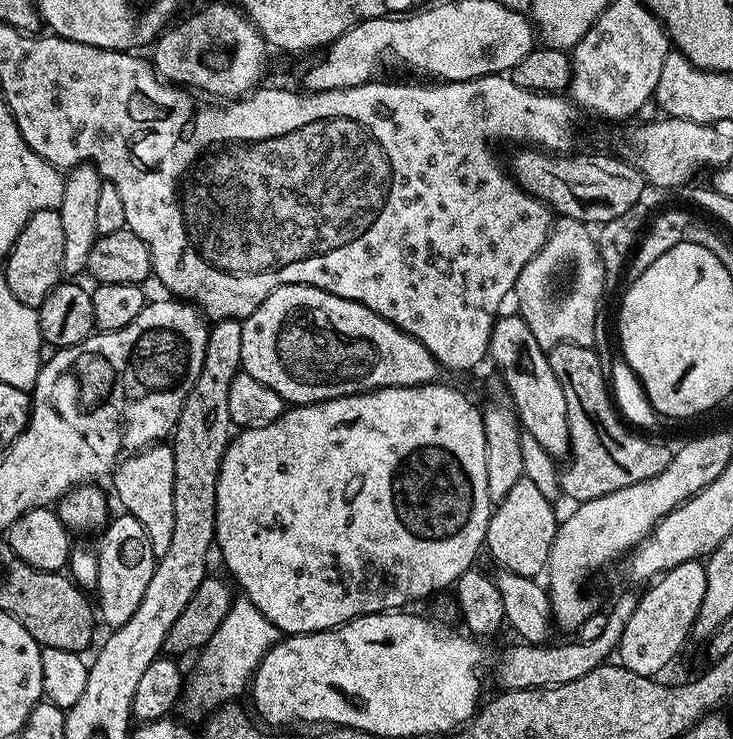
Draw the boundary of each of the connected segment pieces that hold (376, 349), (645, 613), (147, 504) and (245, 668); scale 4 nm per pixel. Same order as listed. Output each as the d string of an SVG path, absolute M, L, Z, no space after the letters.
M287 284L275 288L258 305L254 314L244 317L240 366L243 372L250 374L250 378L258 378L262 386L270 386L274 394L292 406L317 404L359 392L372 392L375 388L417 388L420 384L437 383L442 375L434 354L424 349L413 336L374 314L374 310L309 284Z
M700 560L682 562L663 576L653 579L637 599L634 614L622 633L618 649L619 663L634 674L653 678L680 652L680 647L690 640L692 626L706 594L706 570Z
M157 442L127 458L121 459L111 473L110 481L127 515L138 518L152 543L154 554L166 554L170 534L174 532L174 454L167 443Z
M236 598L232 601L226 618L214 630L214 634L203 648L199 649L200 661L196 664L192 676L186 680L186 695L182 704L188 708L197 708L203 714L211 713L220 707L245 695L250 681L256 674L256 668L262 662L264 655L281 639L279 628L268 621L246 598Z

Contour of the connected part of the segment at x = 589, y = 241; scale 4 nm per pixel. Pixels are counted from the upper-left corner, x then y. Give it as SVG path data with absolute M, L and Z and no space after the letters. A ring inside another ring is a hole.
M557 215L552 229L548 231L546 242L522 266L522 272L516 279L514 301L518 314L530 326L534 338L538 338L538 346L550 350L559 344L577 344L593 347L592 339L596 336L596 311L600 308L600 299L604 296L606 277L600 246L595 235L590 233L589 225L578 222L569 216ZM567 268L572 268L576 277L568 284L565 292L560 292L559 276Z

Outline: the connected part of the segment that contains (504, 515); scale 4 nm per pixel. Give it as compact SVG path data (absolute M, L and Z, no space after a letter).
M523 478L514 482L510 494L493 507L492 517L488 519L486 552L500 563L503 571L536 578L547 569L558 523L558 515L552 508L555 508L553 501L547 500L534 482Z

